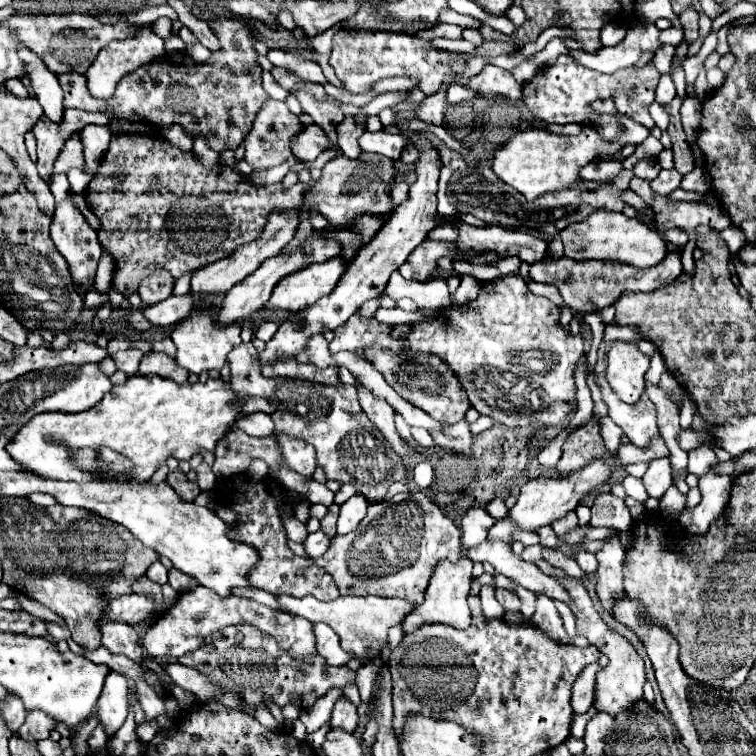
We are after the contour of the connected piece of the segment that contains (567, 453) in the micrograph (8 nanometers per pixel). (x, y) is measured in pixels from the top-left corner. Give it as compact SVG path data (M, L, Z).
M590 419L582 427L574 429L570 437L564 441L564 453L562 459L558 461L556 469L562 477L580 471L584 465L608 457L608 451L604 447L602 435L600 435L600 421Z

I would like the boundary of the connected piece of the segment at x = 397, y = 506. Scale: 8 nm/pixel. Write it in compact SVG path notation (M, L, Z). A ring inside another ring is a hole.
M410 493L370 505L358 529L346 535L336 535L330 549L316 559L316 565L334 577L340 595L402 597L420 603L430 575L444 559L460 559L458 527L440 511L432 499ZM412 529L412 535L404 535Z

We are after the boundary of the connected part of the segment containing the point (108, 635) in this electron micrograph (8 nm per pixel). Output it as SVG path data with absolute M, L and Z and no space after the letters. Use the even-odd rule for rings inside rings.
M104 623L102 625L102 645L111 653L126 655L144 667L144 649L140 645L140 639L134 627L124 625L124 623ZM124 647L128 647L126 653L124 653Z

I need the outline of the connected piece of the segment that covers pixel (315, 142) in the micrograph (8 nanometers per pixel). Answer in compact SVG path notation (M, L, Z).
M306 125L296 137L292 137L290 147L300 161L312 163L328 147L328 137L318 125Z

